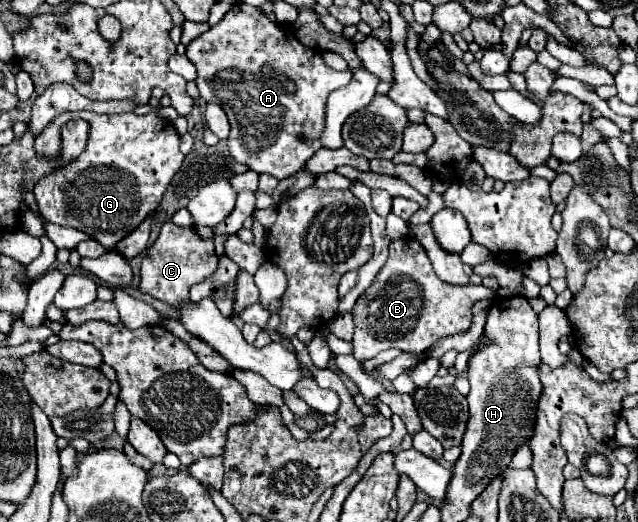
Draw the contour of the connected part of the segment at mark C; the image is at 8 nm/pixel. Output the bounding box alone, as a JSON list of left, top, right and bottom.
[141,221,219,307]

